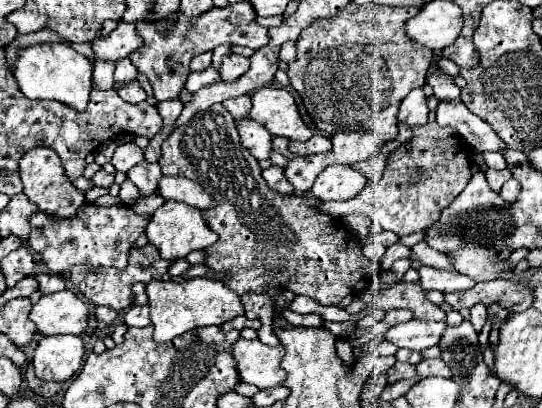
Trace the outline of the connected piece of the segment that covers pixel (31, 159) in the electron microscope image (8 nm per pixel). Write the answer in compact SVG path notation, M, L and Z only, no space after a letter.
M34 147L20 159L20 177L24 183L24 195L38 205L40 211L54 215L54 217L72 217L76 215L78 207L84 203L84 195L72 185L68 175L60 165L60 157L56 151L48 147Z

